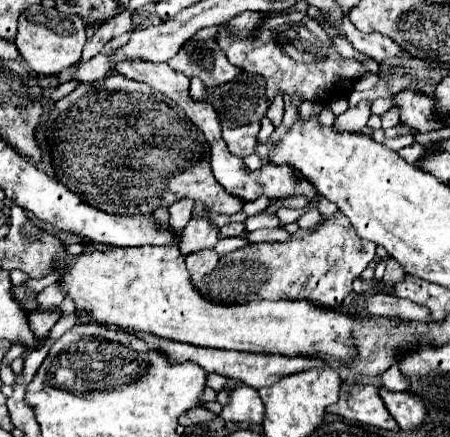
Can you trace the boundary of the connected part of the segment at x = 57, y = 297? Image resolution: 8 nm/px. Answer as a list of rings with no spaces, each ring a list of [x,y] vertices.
[[[53,283],[53,285],[45,287],[45,289],[39,293],[39,303],[41,303],[43,309],[51,311],[51,309],[57,309],[57,307],[61,305],[63,297],[65,297],[65,293],[61,291],[59,283]]]

